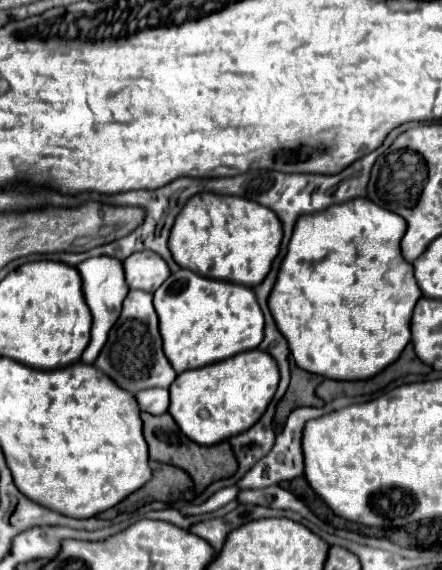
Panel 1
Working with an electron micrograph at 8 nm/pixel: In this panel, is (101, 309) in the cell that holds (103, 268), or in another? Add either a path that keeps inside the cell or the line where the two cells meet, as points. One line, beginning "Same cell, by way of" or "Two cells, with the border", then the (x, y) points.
Same cell, by way of (93, 290)

